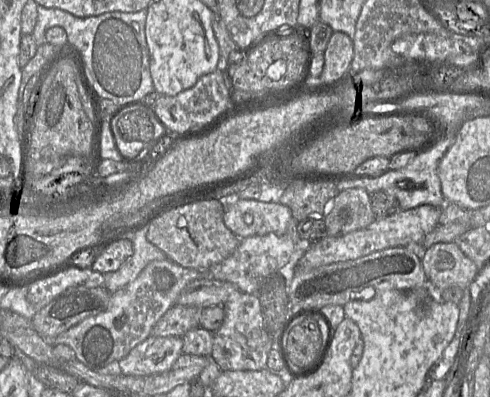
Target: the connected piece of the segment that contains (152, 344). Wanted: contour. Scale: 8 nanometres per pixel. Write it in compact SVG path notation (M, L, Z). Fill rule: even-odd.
M150 336L118 363L123 375L145 376L168 371L183 354L181 337Z

